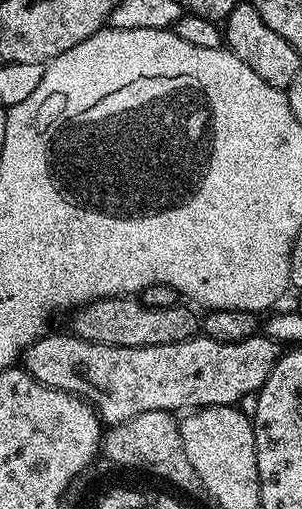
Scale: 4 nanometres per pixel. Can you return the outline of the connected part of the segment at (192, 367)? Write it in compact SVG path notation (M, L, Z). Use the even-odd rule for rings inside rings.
M47 333L36 340L24 352L24 370L36 381L57 391L77 395L85 399L98 413L103 424L123 423L140 413L169 411L189 412L203 407L232 407L241 404L244 397L257 396L258 390L268 381L276 361L284 351L279 340L259 333L239 343L212 341L205 337L195 337L170 345L148 345L144 348L122 348L116 345L96 344L82 340L73 333L53 335Z

